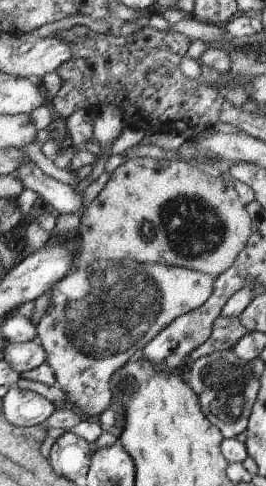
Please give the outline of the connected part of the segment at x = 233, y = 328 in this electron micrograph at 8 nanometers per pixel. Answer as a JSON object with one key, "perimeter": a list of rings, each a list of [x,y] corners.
{"perimeter":[[[218,315],[213,321],[210,336],[196,347],[188,357],[194,362],[210,353],[232,350],[236,343],[249,332],[240,324],[237,317]]]}

